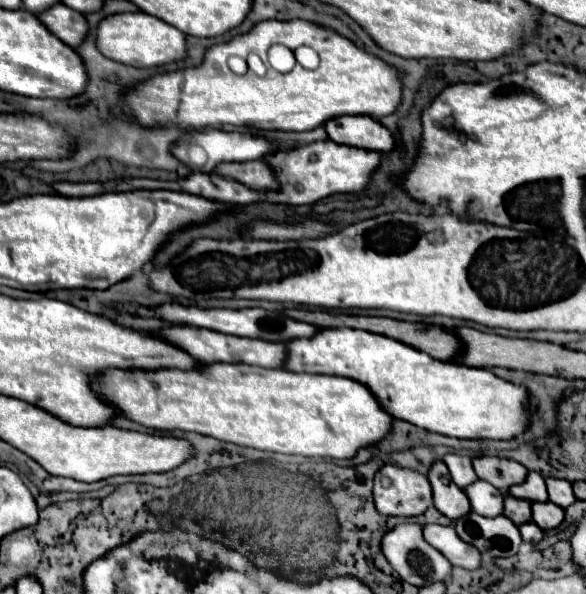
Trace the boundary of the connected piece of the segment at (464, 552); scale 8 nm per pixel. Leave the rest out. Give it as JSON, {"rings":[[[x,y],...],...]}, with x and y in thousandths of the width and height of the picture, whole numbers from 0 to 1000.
{"rings":[[[730,882],[724,886],[724,906],[734,919],[751,926],[771,953],[785,953],[795,960],[812,960],[823,953],[823,936],[812,923],[799,919],[775,892],[775,886],[747,886]]]}

